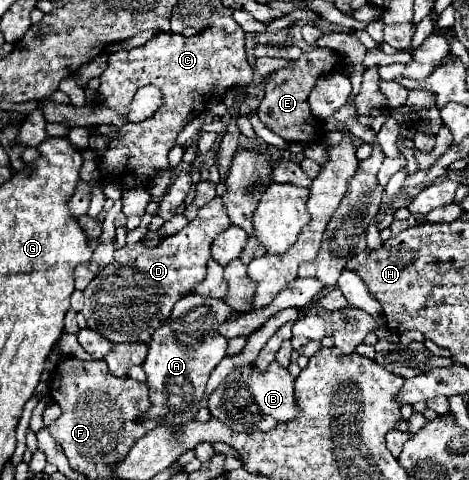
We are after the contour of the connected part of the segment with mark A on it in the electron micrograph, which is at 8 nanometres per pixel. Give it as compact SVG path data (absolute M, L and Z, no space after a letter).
M188 293L174 305L168 321L156 329L154 341L148 345L146 361L142 363L148 377L152 407L138 423L158 419L164 427L180 427L196 419L208 377L226 355L228 339L220 335L218 327L230 313L232 309L224 301L198 293Z

